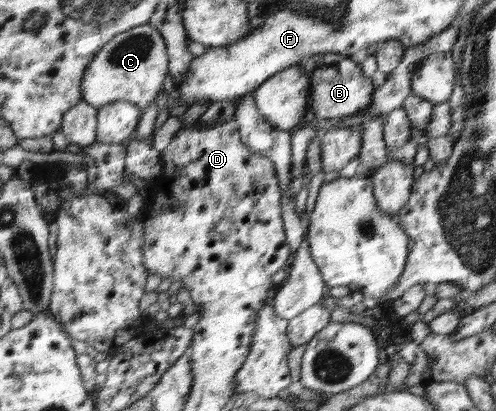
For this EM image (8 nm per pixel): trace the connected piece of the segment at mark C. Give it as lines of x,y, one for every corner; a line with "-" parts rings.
151,25
128,29
109,40
83,72
82,101
101,108
113,101
129,101
145,109
153,102
167,75
167,51
162,35

